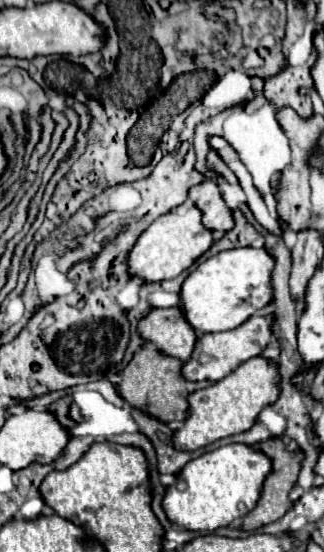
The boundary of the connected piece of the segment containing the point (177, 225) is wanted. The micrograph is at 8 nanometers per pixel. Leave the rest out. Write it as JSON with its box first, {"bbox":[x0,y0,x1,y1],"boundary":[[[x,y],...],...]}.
{"bbox":[129,202,215,282],"boundary":[[[183,202],[181,206],[173,208],[171,212],[159,216],[137,240],[129,254],[129,272],[131,276],[145,278],[147,282],[167,280],[179,276],[187,270],[193,262],[197,262],[211,246],[215,238],[209,228],[201,224],[201,210],[191,202]]]}

